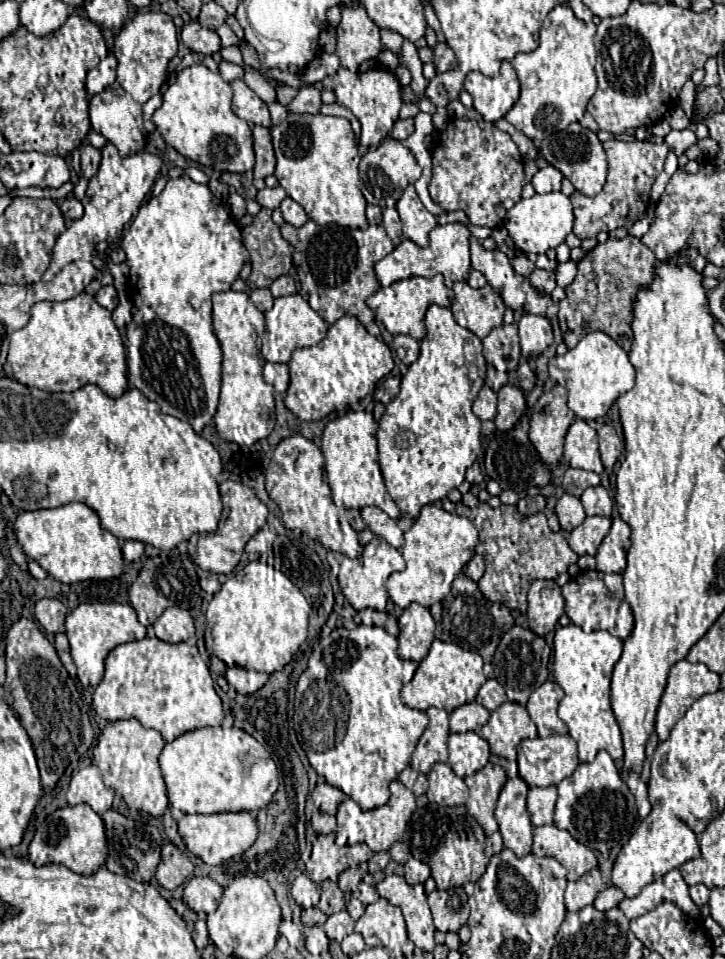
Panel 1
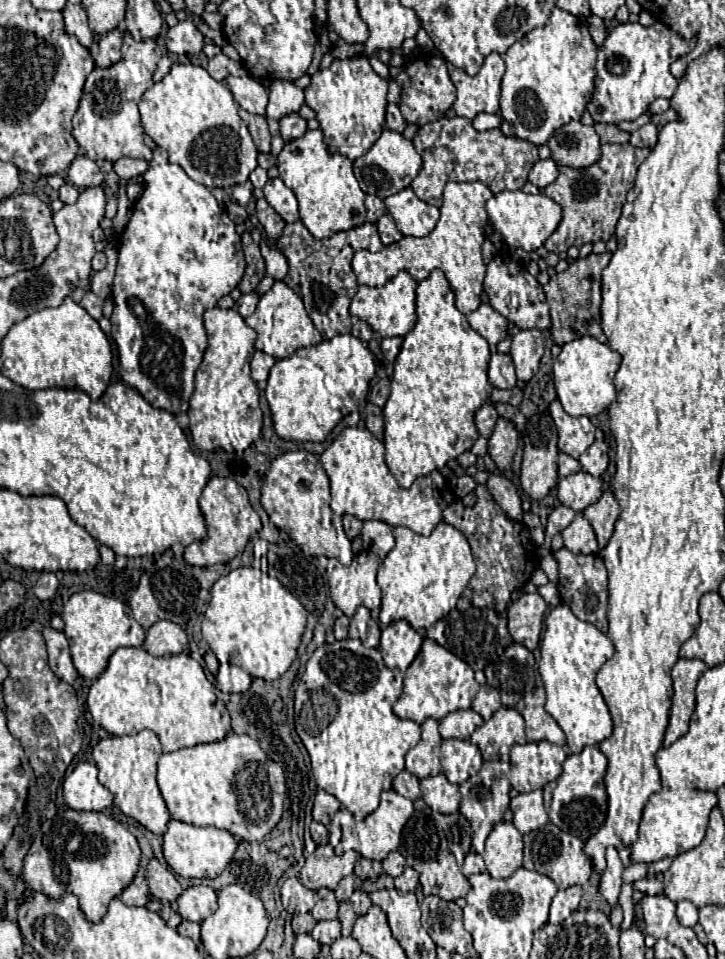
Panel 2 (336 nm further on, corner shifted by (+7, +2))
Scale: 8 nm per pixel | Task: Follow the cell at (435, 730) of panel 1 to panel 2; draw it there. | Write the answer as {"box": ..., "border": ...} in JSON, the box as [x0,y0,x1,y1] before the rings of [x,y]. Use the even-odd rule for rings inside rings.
{"box":[405,719,441,779],"border":[[[427,719],[421,723],[421,741],[415,745],[415,749],[409,749],[405,755],[405,767],[415,777],[423,779],[429,775],[441,773],[439,763],[439,747],[441,747],[441,735],[439,735],[439,723],[435,719]]]}

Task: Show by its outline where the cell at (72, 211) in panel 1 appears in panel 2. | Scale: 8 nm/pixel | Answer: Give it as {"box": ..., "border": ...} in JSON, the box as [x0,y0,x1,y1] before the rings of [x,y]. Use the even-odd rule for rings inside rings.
{"box":[59,183,79,203],"border":[[[65,183],[65,185],[59,189],[59,199],[61,199],[63,203],[75,203],[77,197],[79,197],[79,189],[77,189],[75,185],[71,185],[71,183]]]}

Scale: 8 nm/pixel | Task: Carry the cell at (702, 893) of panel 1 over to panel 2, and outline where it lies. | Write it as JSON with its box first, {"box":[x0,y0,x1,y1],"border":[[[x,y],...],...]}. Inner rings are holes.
{"box":[677,901,697,927],"border":[[[679,901],[677,903],[677,921],[683,927],[695,927],[697,923],[697,907],[689,901]]]}

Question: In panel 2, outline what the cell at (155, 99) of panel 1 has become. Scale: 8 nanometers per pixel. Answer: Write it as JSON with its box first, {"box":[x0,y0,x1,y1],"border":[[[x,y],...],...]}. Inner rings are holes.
{"box":[111,147,245,415],"border":[[[157,147],[147,171],[143,173],[143,193],[133,205],[133,215],[121,235],[119,263],[113,281],[111,337],[119,349],[119,375],[137,389],[153,407],[173,415],[187,413],[193,393],[195,371],[201,365],[207,333],[203,313],[215,307],[223,295],[229,295],[245,273],[245,259],[239,247],[235,223],[215,201],[205,185],[195,183],[187,173],[167,161],[167,151]]]}

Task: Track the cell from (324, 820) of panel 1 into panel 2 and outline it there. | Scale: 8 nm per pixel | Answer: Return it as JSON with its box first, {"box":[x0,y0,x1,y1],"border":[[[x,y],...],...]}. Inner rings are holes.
{"box":[310,821,329,845],"border":[[[313,821],[310,825],[310,832],[317,845],[325,845],[329,842],[328,830],[322,823]]]}

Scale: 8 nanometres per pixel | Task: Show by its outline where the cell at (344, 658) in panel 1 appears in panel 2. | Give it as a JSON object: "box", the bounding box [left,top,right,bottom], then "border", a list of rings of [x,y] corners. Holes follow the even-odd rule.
{"box":[295,639,421,819],"border":[[[343,639],[343,641],[335,641],[331,645],[323,645],[319,649],[315,649],[315,653],[311,655],[311,659],[307,661],[307,669],[305,669],[305,675],[301,677],[297,689],[295,689],[295,709],[297,709],[297,717],[295,717],[295,729],[303,741],[303,745],[307,747],[309,751],[309,757],[311,757],[311,767],[313,767],[313,775],[315,775],[315,781],[317,781],[317,787],[327,791],[329,795],[335,795],[343,807],[357,819],[365,819],[369,813],[373,813],[379,805],[379,795],[381,791],[387,791],[391,789],[391,781],[405,769],[405,753],[409,751],[411,745],[417,745],[417,741],[421,739],[421,729],[415,721],[405,721],[405,719],[399,719],[395,713],[393,713],[393,705],[395,701],[399,699],[401,695],[401,689],[403,689],[403,675],[401,671],[391,671],[383,665],[383,657],[381,657],[381,651],[379,649],[367,649],[359,639]]]}

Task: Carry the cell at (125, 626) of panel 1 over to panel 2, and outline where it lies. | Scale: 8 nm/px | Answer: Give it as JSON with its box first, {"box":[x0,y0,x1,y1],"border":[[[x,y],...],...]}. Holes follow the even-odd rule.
{"box":[61,591,145,679],"border":[[[79,591],[69,597],[69,601],[63,607],[61,613],[65,621],[65,637],[71,645],[71,657],[73,665],[85,679],[97,679],[105,667],[109,657],[119,647],[141,647],[145,641],[143,627],[133,619],[131,607],[127,603],[121,603],[113,597],[101,595],[97,591]]]}

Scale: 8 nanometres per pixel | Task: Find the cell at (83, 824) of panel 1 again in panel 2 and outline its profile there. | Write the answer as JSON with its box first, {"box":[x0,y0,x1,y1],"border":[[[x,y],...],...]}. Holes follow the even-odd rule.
{"box":[23,809,139,923],"border":[[[67,809],[43,823],[25,857],[23,879],[31,891],[43,893],[49,899],[61,899],[61,893],[77,895],[83,915],[91,923],[99,923],[105,917],[109,901],[137,875],[139,859],[139,843],[121,823],[105,813]]]}

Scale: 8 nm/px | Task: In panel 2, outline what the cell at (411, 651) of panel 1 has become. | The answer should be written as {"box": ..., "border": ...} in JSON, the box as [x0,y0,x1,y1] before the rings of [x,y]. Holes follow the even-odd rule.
{"box":[379,621,423,671],"border":[[[397,621],[383,629],[379,649],[383,653],[383,663],[393,669],[405,671],[415,655],[419,653],[423,643],[423,635],[415,631],[407,621]]]}

